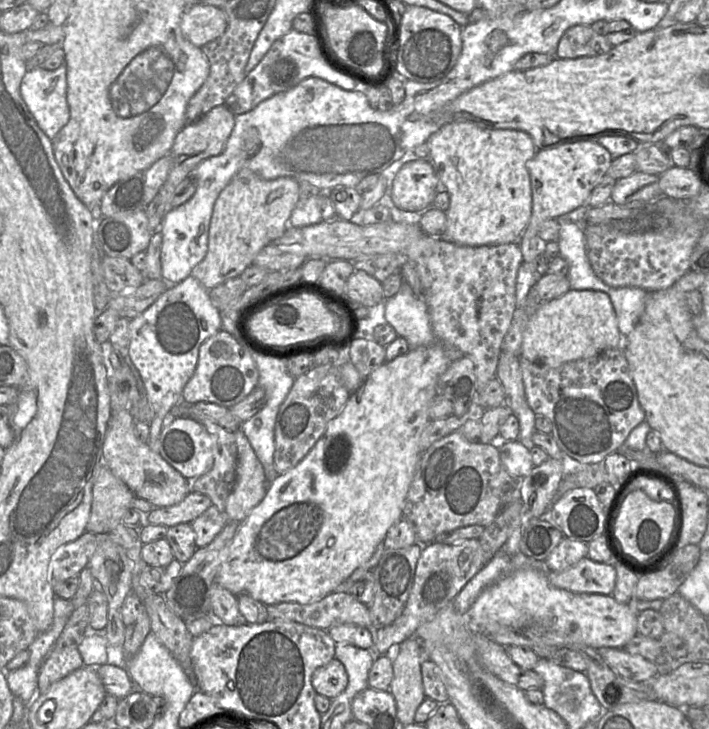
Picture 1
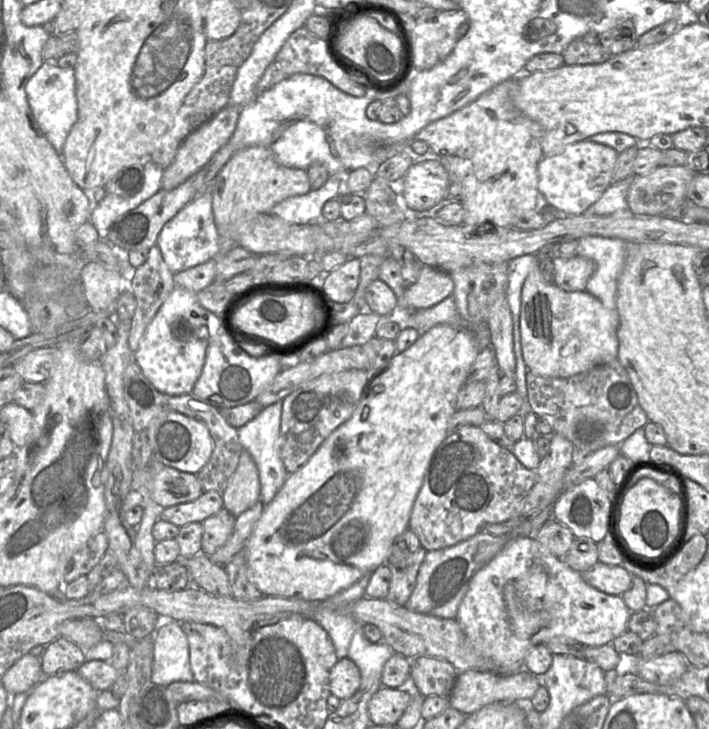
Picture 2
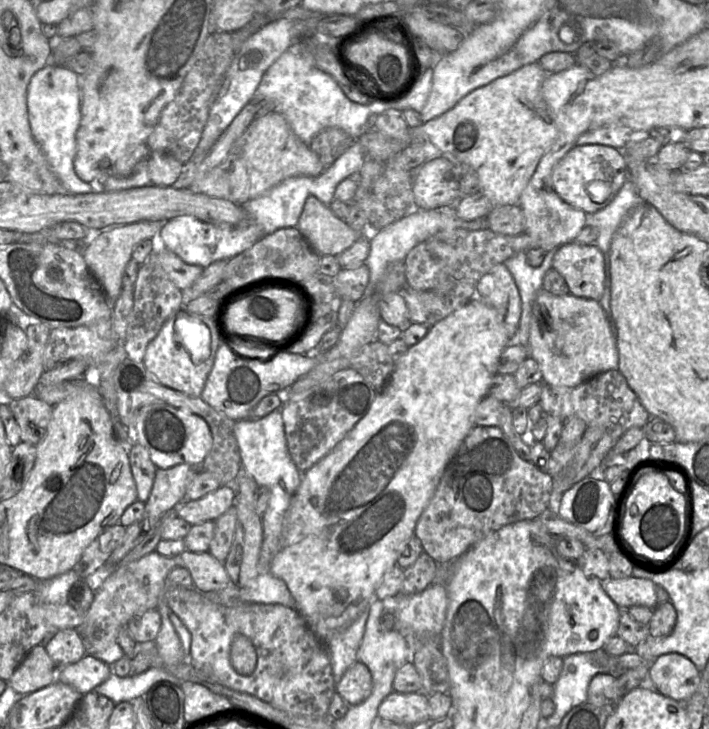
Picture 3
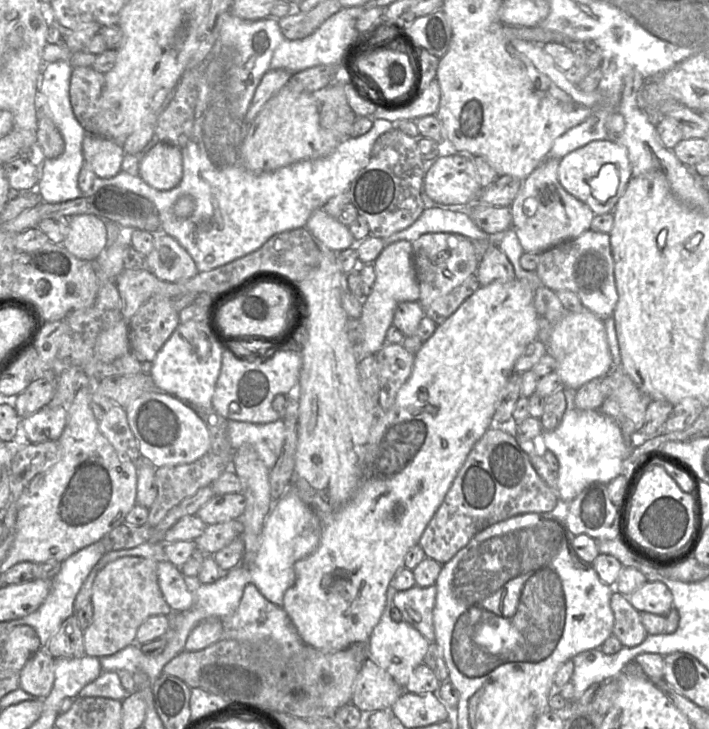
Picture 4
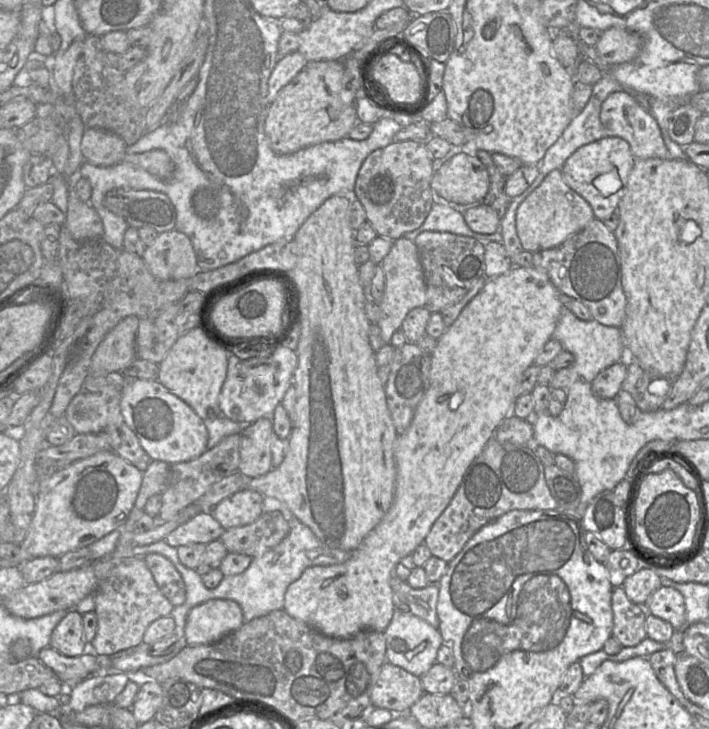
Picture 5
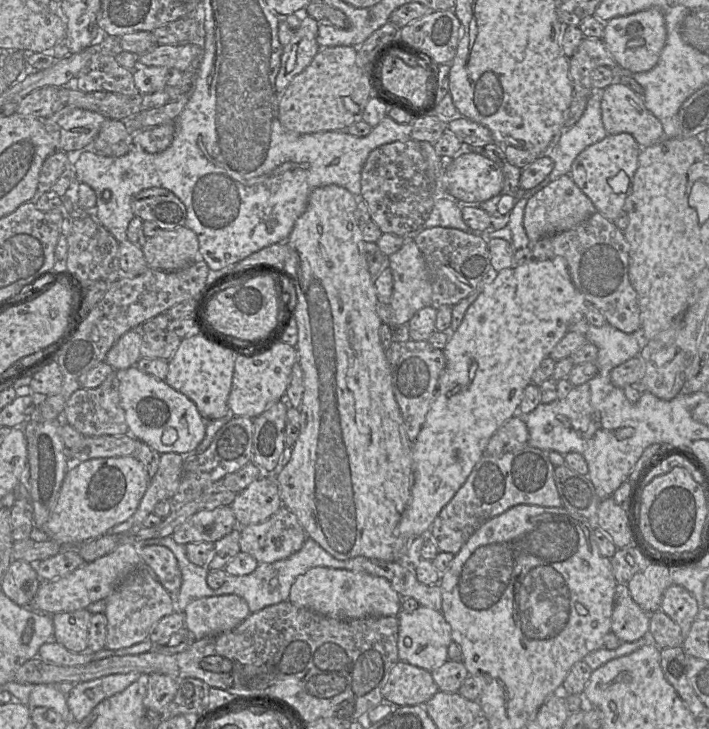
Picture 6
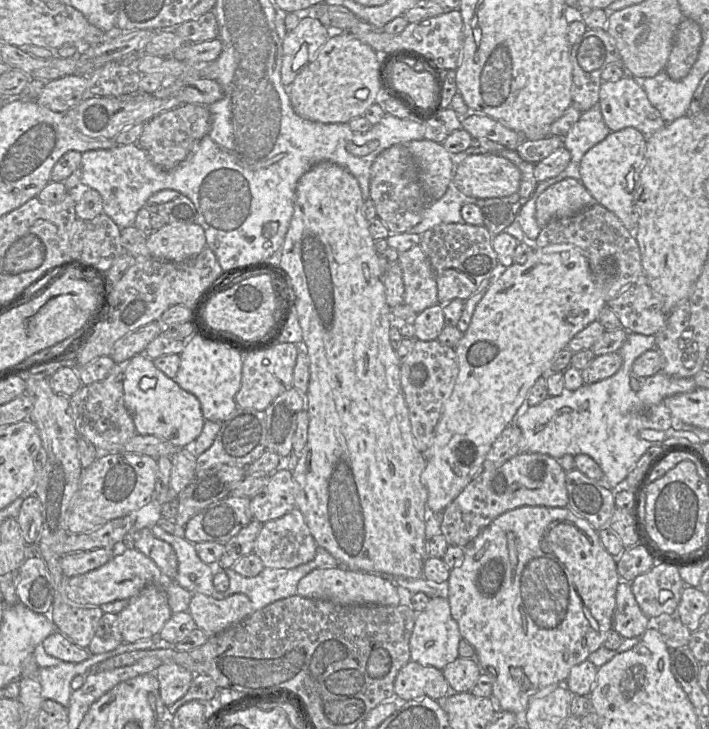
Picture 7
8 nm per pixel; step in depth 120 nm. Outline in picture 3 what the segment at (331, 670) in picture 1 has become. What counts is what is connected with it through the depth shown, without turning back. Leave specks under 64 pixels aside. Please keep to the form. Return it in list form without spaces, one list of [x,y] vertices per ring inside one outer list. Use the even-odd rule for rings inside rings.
[[[358,660],[351,665],[336,684],[336,692],[350,705],[358,705],[372,693],[372,675]]]

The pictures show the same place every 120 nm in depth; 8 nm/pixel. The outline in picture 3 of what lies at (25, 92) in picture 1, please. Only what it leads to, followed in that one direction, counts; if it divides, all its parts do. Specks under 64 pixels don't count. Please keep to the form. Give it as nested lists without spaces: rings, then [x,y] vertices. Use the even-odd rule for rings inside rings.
[[[51,62],[36,72],[27,88],[28,119],[34,139],[67,193],[73,195],[103,193],[104,186],[92,186],[80,180],[74,170],[77,152],[76,133],[81,121],[80,78],[67,67]]]

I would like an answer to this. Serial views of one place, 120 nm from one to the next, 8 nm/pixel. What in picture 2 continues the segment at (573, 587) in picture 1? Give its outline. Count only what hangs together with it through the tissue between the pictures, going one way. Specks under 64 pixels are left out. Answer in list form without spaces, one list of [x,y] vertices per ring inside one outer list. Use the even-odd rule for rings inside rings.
[[[597,562],[581,574],[586,583],[609,595],[621,596],[632,585],[632,575],[621,565],[611,566]]]

